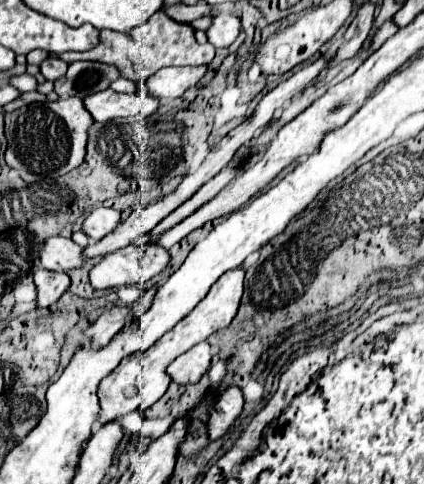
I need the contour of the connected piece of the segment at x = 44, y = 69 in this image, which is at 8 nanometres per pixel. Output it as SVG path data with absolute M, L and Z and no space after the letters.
M47 57L47 59L39 65L39 71L41 71L41 75L43 75L47 81L55 81L55 79L63 77L63 71L67 71L67 63L63 63L61 59Z

